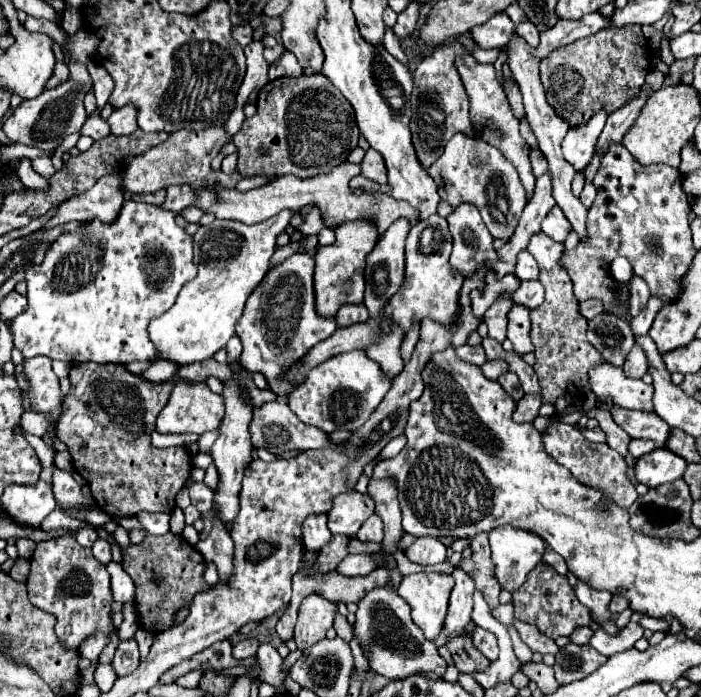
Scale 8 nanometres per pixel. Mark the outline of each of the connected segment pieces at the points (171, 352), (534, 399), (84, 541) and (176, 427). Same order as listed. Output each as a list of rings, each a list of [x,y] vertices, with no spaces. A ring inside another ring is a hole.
[[[286,209],[270,217],[268,221],[256,223],[256,225],[244,225],[240,221],[230,221],[230,219],[216,219],[214,223],[198,229],[198,233],[194,235],[194,261],[198,265],[198,277],[188,285],[184,285],[184,289],[180,291],[180,297],[176,299],[176,305],[168,313],[156,317],[148,325],[152,343],[160,349],[164,359],[176,361],[180,365],[188,365],[194,361],[204,361],[212,357],[218,349],[226,347],[228,339],[234,335],[234,325],[242,315],[246,299],[268,273],[270,257],[276,251],[276,239],[280,233],[286,231],[286,227],[290,225],[290,219],[292,219],[292,211]]]
[[[524,395],[518,403],[516,403],[516,411],[512,415],[512,419],[516,423],[526,423],[526,421],[534,421],[538,417],[538,409],[540,409],[542,401],[540,395]]]
[[[84,523],[80,529],[74,531],[74,537],[76,537],[76,541],[78,541],[82,547],[92,547],[92,543],[98,539],[98,533],[96,533],[94,525]]]
[[[182,379],[176,383],[170,401],[166,407],[160,411],[156,419],[156,431],[158,433],[196,433],[202,435],[206,431],[214,431],[216,425],[220,423],[220,413],[224,413],[222,397],[214,391],[208,389],[206,383],[202,381],[190,381]]]

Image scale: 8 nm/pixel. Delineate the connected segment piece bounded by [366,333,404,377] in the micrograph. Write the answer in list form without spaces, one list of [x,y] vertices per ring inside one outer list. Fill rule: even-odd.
[[[390,333],[388,337],[384,337],[384,341],[376,341],[376,345],[370,345],[366,353],[376,359],[376,363],[380,363],[384,373],[396,377],[404,367],[400,357],[400,343],[400,333]]]

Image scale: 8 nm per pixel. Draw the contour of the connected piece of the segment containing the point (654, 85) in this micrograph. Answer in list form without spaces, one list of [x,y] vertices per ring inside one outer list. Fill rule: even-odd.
[[[652,70],[648,72],[645,78],[645,83],[650,85],[652,93],[658,91],[662,87],[662,82],[664,80],[664,74],[659,70]]]

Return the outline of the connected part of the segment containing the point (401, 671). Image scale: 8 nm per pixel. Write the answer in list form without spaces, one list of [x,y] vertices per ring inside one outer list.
[[[376,587],[358,603],[354,629],[362,651],[368,655],[370,669],[388,679],[404,679],[416,673],[436,673],[442,677],[446,661],[438,655],[436,645],[420,633],[420,627],[412,621],[410,613],[410,605],[390,587]]]

